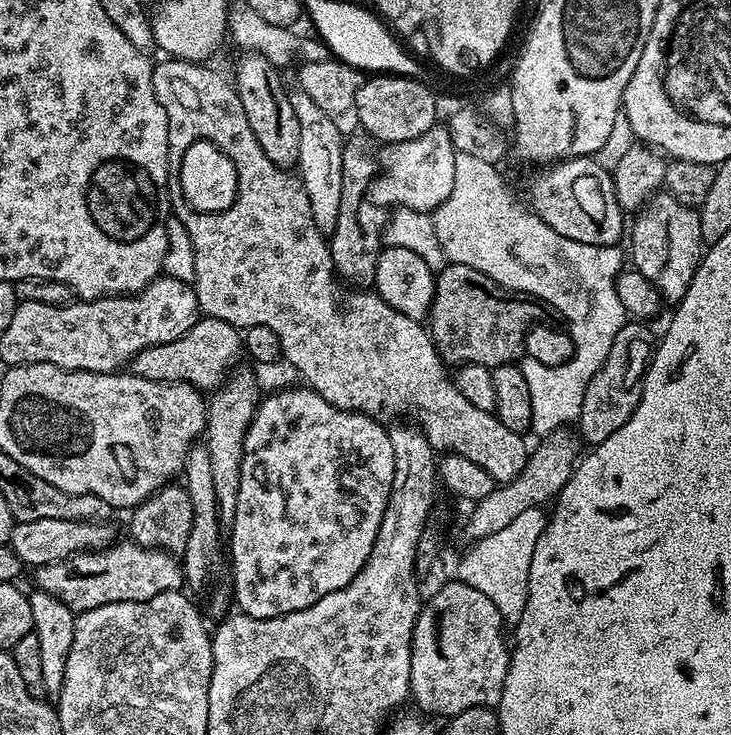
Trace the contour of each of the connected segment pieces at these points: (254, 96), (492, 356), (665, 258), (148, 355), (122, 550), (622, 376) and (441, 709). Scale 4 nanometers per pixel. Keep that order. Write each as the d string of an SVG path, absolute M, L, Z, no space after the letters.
M245 51L241 56L236 64L234 83L242 110L246 110L246 122L250 122L250 130L254 130L254 138L258 138L258 146L262 146L266 158L279 168L291 169L297 165L302 133L298 131L294 106L290 106L289 89L284 89L284 80L280 77L281 69L257 52Z
M448 262L436 276L436 296L426 324L441 360L453 366L483 364L493 369L521 359L524 339L535 324L558 328L562 320L554 305L526 293L511 292L470 266Z
M660 190L648 201L644 207L635 213L636 221L631 221L632 252L630 248L630 264L637 272L641 272L652 285L660 291L665 301L679 302L686 294L694 274L698 270L702 259L702 249L705 247L700 225L700 213L695 208L678 202L678 198L671 196L667 190Z
M204 316L182 338L142 350L131 360L130 372L138 378L163 384L192 384L201 390L215 390L224 383L226 373L237 363L236 355L241 352L242 336L233 324Z
M115 542L100 551L79 551L74 553L70 557L62 558L60 561L52 561L49 564L42 565L35 569L36 585L35 587L41 592L50 594L54 598L58 598L58 602L62 602L71 612L77 614L85 612L86 610L94 610L98 606L110 606L114 602L146 602L146 598L154 598L158 594L163 592L177 591L185 583L184 569L181 561L177 559L171 552L160 552L157 548L144 548L140 544L135 542L127 542L128 544L121 544L121 542Z
M626 322L618 334L614 334L614 346L610 346L610 354L606 354L606 362L590 378L586 386L586 394L582 398L582 410L578 421L578 436L588 446L595 446L606 442L614 430L622 430L634 414L642 395L644 375L648 372L648 366L652 362L654 351L654 336L644 322Z
M456 578L444 584L432 597L423 601L416 625L412 631L412 653L410 654L410 700L416 703L421 713L437 712L443 718L451 718L462 710L471 708L495 709L506 686L509 641L504 641L506 621L498 614L498 606L474 590L464 579Z

